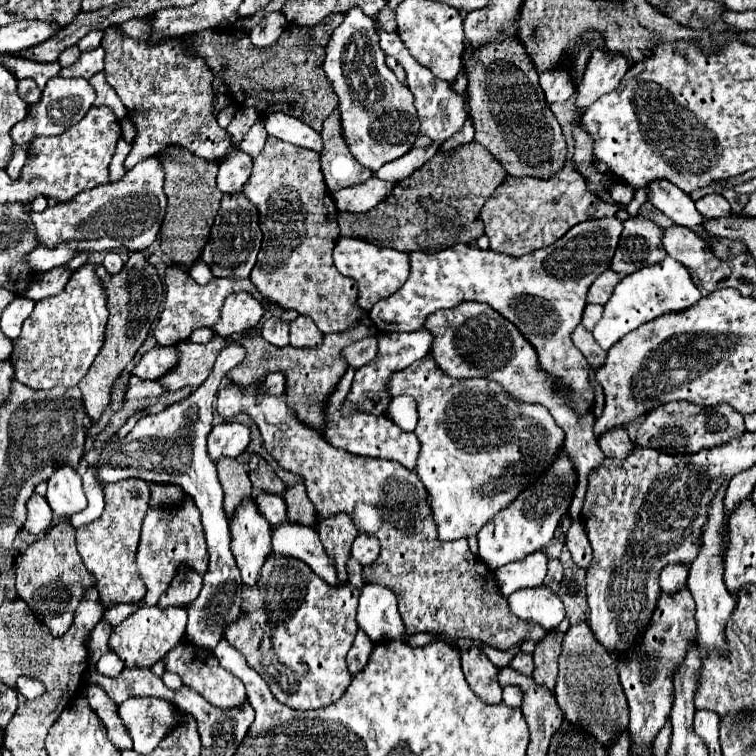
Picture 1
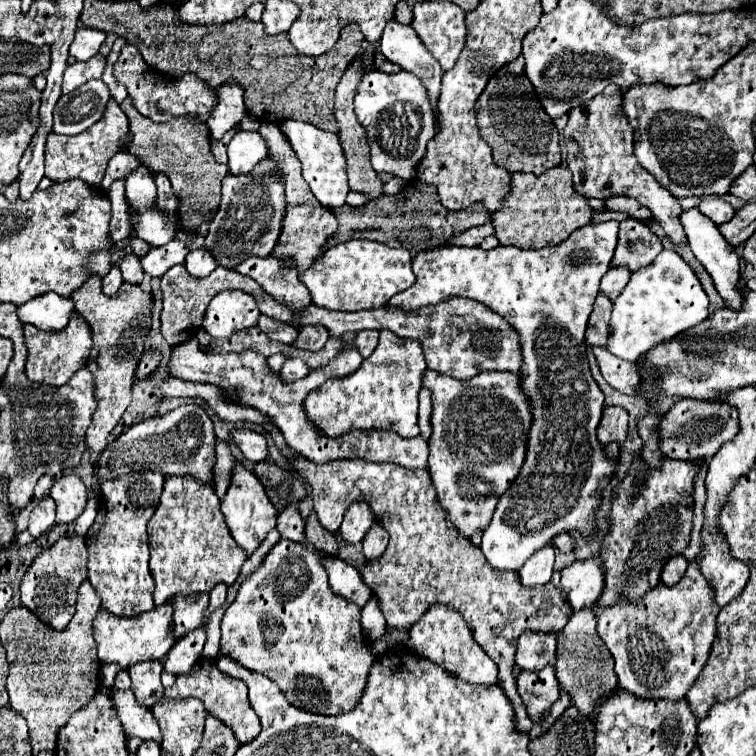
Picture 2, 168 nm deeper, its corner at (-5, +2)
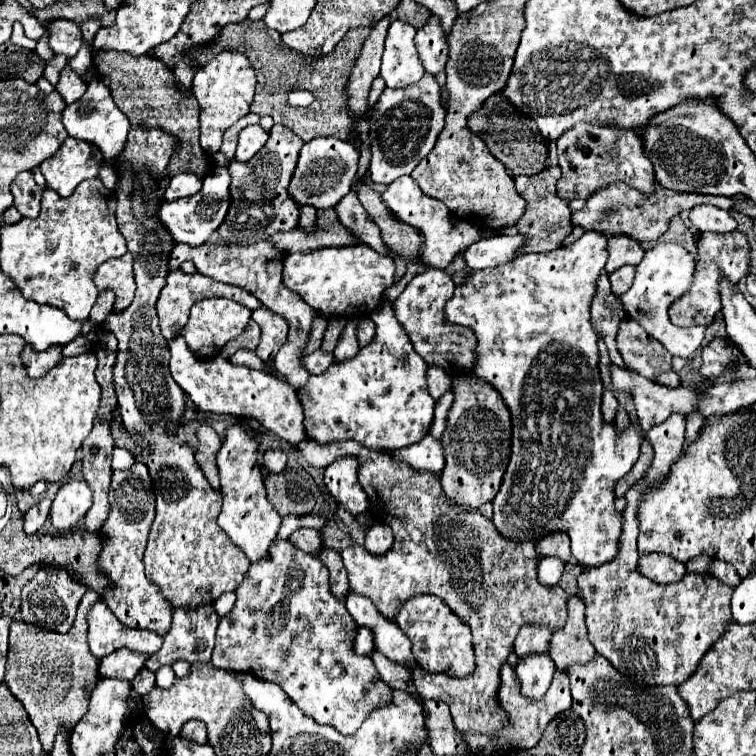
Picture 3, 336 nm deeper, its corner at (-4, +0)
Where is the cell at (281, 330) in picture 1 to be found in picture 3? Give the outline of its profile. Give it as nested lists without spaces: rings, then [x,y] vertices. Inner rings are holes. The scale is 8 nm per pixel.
[[[267,307],[255,309],[251,317],[261,327],[261,343],[257,345],[255,353],[263,361],[271,361],[277,355],[277,351],[281,349],[281,345],[287,341],[289,325],[281,315],[271,313],[271,309],[267,309]]]

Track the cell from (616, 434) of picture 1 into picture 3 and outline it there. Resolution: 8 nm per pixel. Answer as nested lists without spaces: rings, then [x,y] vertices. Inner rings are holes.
[[[605,389],[605,391],[603,391],[603,405],[601,405],[601,413],[603,413],[603,417],[605,417],[605,421],[607,421],[607,423],[611,423],[611,421],[615,419],[615,413],[617,413],[617,399],[615,399],[615,395],[613,395],[609,389]]]

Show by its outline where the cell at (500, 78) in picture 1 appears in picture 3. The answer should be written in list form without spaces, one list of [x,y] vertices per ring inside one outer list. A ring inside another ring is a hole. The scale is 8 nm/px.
[[[499,93],[491,95],[469,119],[467,119],[467,127],[471,133],[475,133],[477,137],[481,137],[487,145],[487,149],[491,151],[491,155],[495,159],[499,159],[507,173],[511,177],[519,177],[519,175],[535,175],[539,171],[545,169],[545,159],[547,159],[547,145],[539,135],[539,129],[535,125],[535,121],[523,117],[515,107],[511,107],[507,101],[503,101],[499,97]]]

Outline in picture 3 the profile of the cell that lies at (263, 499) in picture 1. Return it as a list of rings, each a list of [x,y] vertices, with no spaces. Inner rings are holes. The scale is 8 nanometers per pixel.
[[[299,529],[291,535],[289,541],[309,555],[317,555],[319,549],[323,549],[323,535],[315,529]]]

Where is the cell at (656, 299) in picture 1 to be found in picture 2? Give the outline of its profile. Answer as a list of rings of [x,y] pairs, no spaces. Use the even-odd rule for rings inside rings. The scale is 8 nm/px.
[[[664,249],[650,267],[632,273],[626,289],[614,301],[606,349],[634,363],[650,347],[666,341],[708,317],[708,297],[690,265],[672,249]]]

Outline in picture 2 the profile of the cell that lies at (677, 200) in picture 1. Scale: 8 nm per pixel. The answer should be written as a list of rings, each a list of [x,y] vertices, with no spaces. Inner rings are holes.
[[[694,207],[694,209],[688,209],[688,211],[682,211],[680,213],[680,223],[686,231],[686,237],[688,237],[688,245],[692,249],[692,253],[696,255],[696,259],[704,265],[704,269],[710,273],[720,297],[724,299],[724,305],[732,307],[732,309],[740,309],[742,305],[742,295],[736,287],[738,283],[738,277],[740,277],[740,259],[734,251],[734,247],[724,239],[724,235],[718,231],[716,223],[712,223],[706,215],[700,215],[700,211]]]

